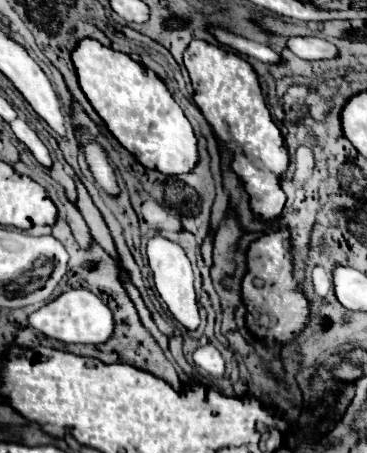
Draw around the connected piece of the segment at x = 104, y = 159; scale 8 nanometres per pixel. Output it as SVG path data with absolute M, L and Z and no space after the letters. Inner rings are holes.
M74 127L74 135L76 135L76 141L78 141L80 149L84 151L84 157L86 157L88 169L90 169L90 173L94 177L94 183L104 193L108 193L110 197L118 197L120 195L120 187L118 187L114 169L108 163L108 155L102 149L102 145L84 127Z

